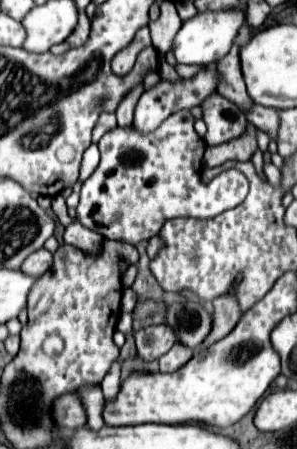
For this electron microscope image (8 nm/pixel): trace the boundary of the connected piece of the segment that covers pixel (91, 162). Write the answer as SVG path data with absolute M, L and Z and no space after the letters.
M90 145L84 153L84 159L82 159L82 167L80 167L80 183L84 183L92 173L94 169L98 167L98 161L100 161L100 153L98 153L98 145Z

